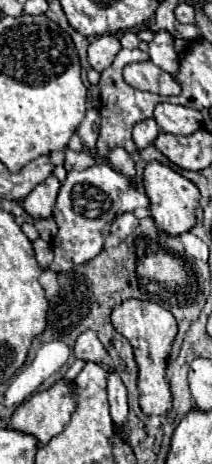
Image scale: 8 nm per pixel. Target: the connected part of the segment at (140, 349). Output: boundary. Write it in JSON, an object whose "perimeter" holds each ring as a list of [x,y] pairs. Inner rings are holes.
{"perimeter":[[[125,300],[111,312],[111,324],[119,334],[123,334],[135,352],[135,362],[139,368],[139,404],[145,414],[165,414],[171,410],[171,392],[165,382],[165,360],[171,352],[171,344],[177,336],[177,322],[173,314],[155,302],[147,300]]]}

